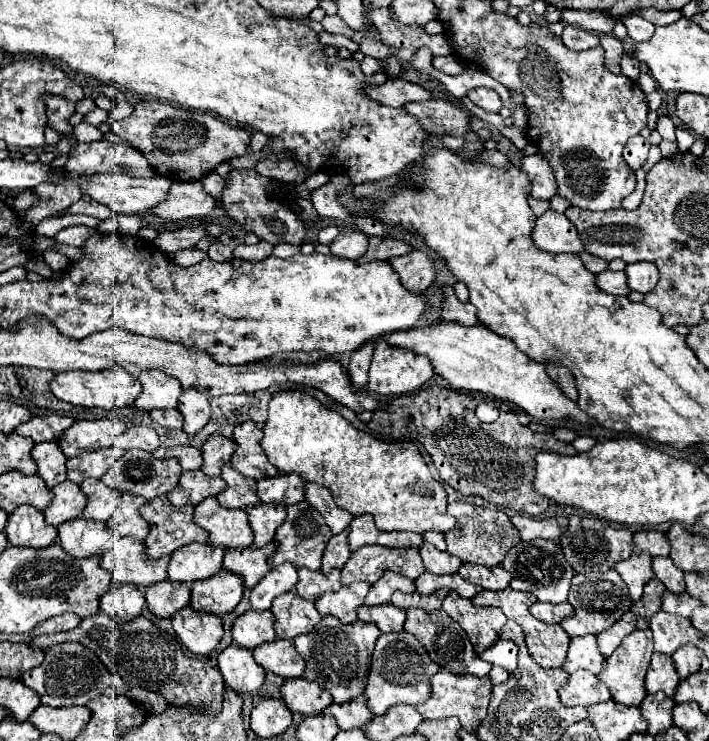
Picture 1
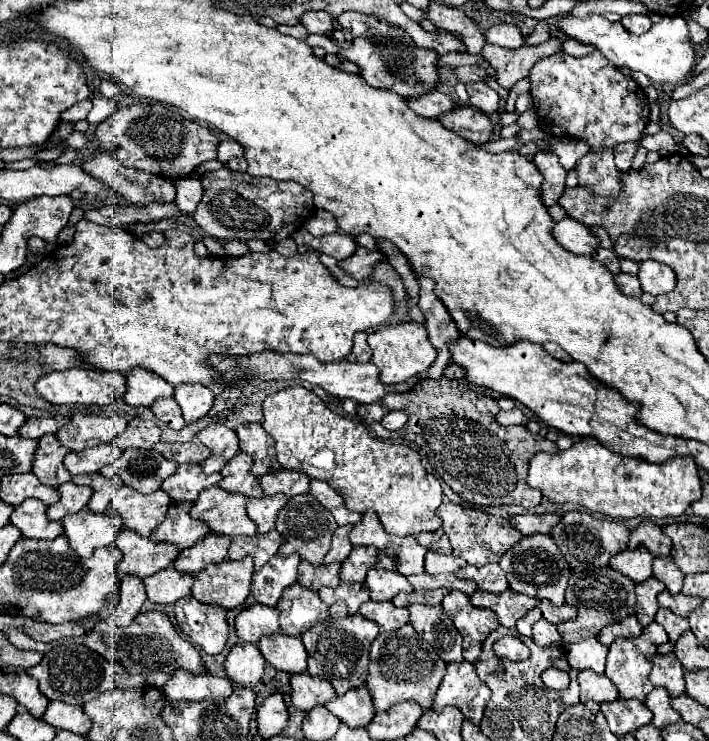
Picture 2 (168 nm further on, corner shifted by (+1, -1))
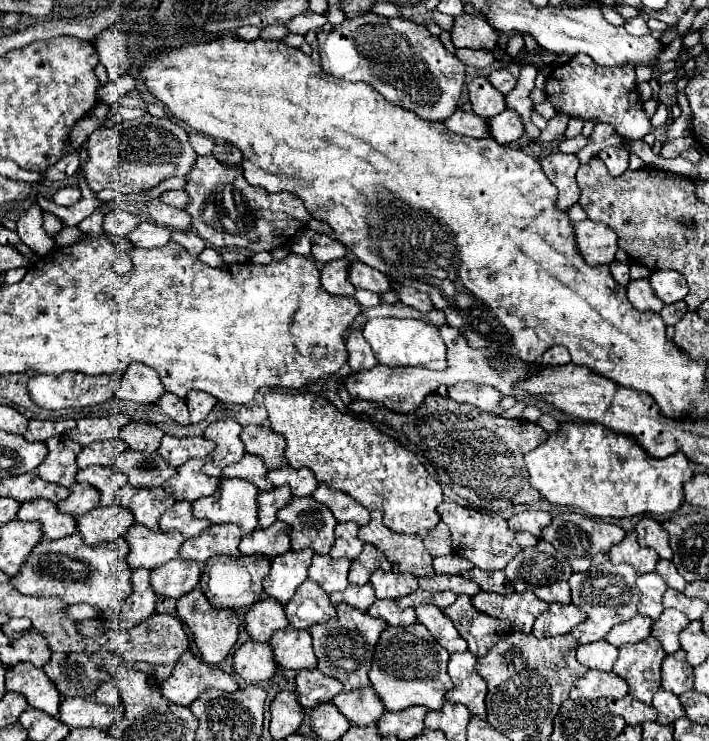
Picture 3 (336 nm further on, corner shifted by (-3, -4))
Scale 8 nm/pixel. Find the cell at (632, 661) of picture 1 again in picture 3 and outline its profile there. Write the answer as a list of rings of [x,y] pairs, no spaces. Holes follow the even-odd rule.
[[[650,635],[640,643],[622,645],[612,671],[628,683],[628,695],[652,703],[654,693],[660,689],[660,665],[664,657],[664,647]]]

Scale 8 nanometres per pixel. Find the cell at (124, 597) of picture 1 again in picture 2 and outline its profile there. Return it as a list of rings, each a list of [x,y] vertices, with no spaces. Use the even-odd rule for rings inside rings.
[[[132,574],[124,576],[120,582],[120,600],[112,607],[109,601],[106,616],[116,622],[116,626],[128,626],[136,614],[142,610],[146,602],[144,584],[140,578],[132,578]]]

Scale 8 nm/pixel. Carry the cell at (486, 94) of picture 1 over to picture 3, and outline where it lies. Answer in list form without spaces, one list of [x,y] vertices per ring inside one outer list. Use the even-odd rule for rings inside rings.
[[[476,77],[468,83],[468,97],[472,103],[472,111],[484,119],[494,117],[496,113],[502,113],[506,109],[504,95],[496,91],[486,77]]]

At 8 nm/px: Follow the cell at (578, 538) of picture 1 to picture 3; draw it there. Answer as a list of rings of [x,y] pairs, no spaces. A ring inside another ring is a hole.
[[[580,513],[556,515],[552,525],[548,525],[548,529],[544,529],[544,533],[540,535],[540,539],[550,541],[556,549],[560,549],[560,553],[564,553],[564,557],[568,557],[568,561],[576,573],[586,573],[590,567],[606,563],[610,559],[610,549],[616,543],[620,543],[624,537],[626,537],[624,529],[620,529],[612,523],[584,517]]]

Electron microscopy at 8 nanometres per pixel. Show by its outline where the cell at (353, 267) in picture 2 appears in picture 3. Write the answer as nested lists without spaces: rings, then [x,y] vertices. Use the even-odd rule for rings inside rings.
[[[342,257],[336,261],[330,261],[322,267],[322,285],[324,289],[328,289],[328,293],[332,295],[346,295],[352,297],[356,287],[350,283],[350,265],[352,259],[350,257]]]

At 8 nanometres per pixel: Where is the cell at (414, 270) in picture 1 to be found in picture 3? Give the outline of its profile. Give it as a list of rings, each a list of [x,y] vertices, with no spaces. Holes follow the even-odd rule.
[[[354,261],[352,263],[352,269],[350,269],[350,281],[356,285],[356,287],[362,287],[362,289],[370,289],[374,293],[384,293],[388,291],[388,277],[374,269],[374,267],[368,267],[360,261]]]

